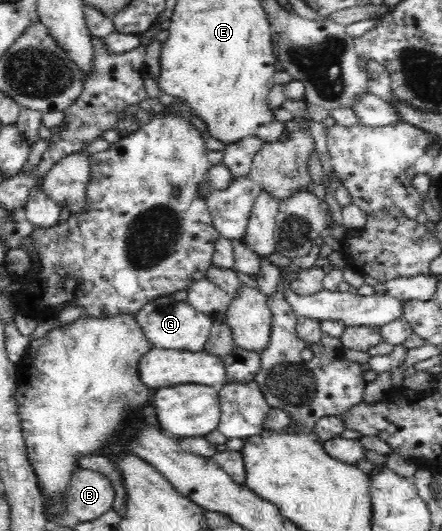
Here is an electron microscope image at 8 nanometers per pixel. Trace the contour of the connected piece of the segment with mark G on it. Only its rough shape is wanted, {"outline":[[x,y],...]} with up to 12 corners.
{"outline":[[155,297],[133,314],[152,348],[202,352],[213,319]]}

